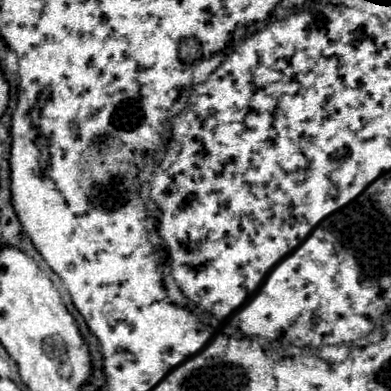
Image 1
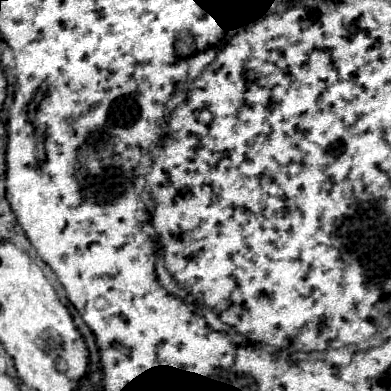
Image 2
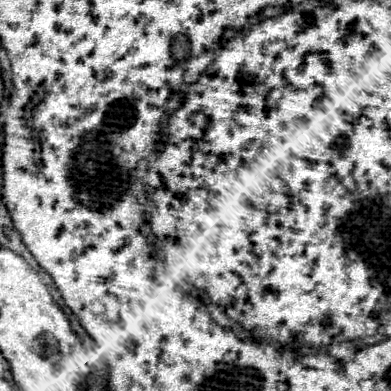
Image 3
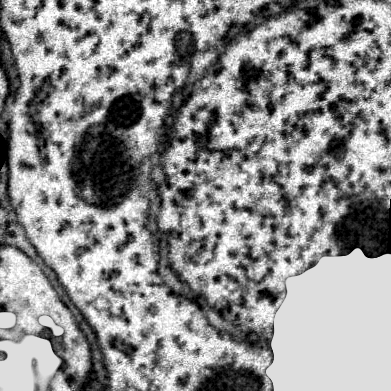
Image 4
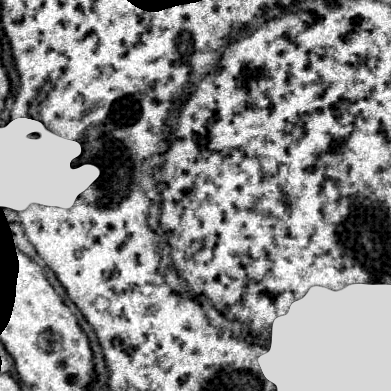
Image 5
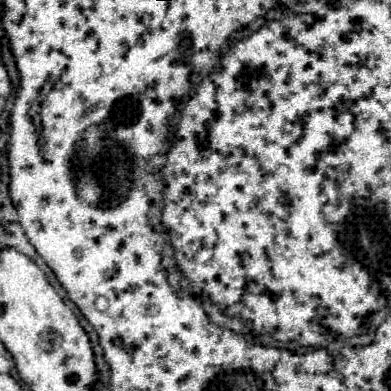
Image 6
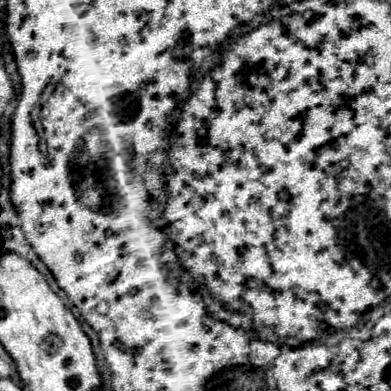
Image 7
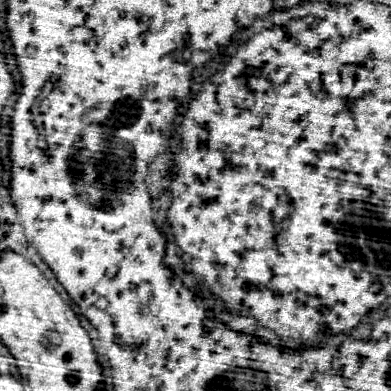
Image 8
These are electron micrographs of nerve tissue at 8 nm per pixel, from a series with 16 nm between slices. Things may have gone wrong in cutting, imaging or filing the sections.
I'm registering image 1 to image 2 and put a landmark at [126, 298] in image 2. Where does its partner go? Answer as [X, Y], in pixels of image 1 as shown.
[133, 305]

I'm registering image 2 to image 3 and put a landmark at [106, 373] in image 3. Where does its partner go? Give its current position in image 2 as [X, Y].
[103, 378]

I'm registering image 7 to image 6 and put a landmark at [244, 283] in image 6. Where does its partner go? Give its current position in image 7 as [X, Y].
[243, 279]

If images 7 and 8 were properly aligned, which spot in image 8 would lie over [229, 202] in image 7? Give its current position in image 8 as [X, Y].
[230, 206]

